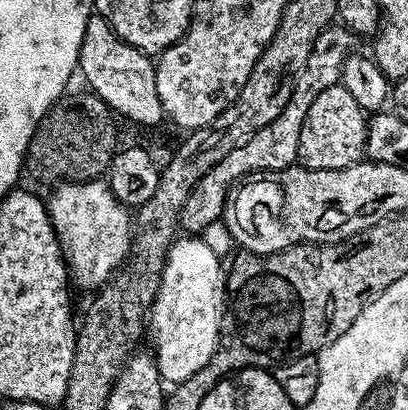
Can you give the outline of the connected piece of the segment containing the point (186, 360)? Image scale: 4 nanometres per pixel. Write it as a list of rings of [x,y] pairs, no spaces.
[[[178,237],[166,254],[158,295],[148,312],[148,331],[154,334],[152,354],[167,384],[188,381],[196,369],[204,369],[218,348],[226,306],[226,271],[223,260],[201,237]]]

